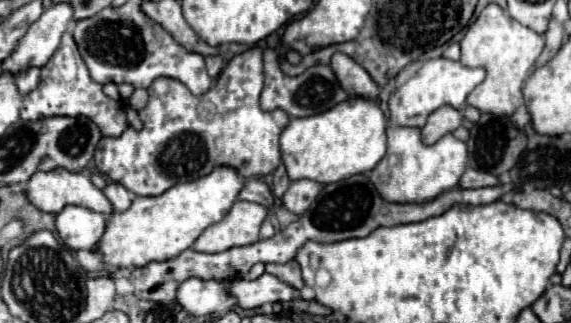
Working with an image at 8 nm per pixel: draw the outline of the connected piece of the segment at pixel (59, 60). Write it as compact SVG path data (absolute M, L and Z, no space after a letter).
M67 32L61 38L61 46L51 56L51 60L41 68L41 84L23 98L21 118L27 122L45 118L45 116L85 116L93 120L103 136L121 136L127 130L125 106L121 100L111 100L103 94L103 86L93 82L83 58L77 52L73 36Z

